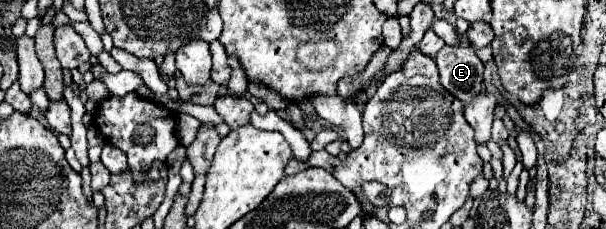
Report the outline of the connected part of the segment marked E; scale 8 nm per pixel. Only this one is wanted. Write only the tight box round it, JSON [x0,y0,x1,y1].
[437,46,483,104]

